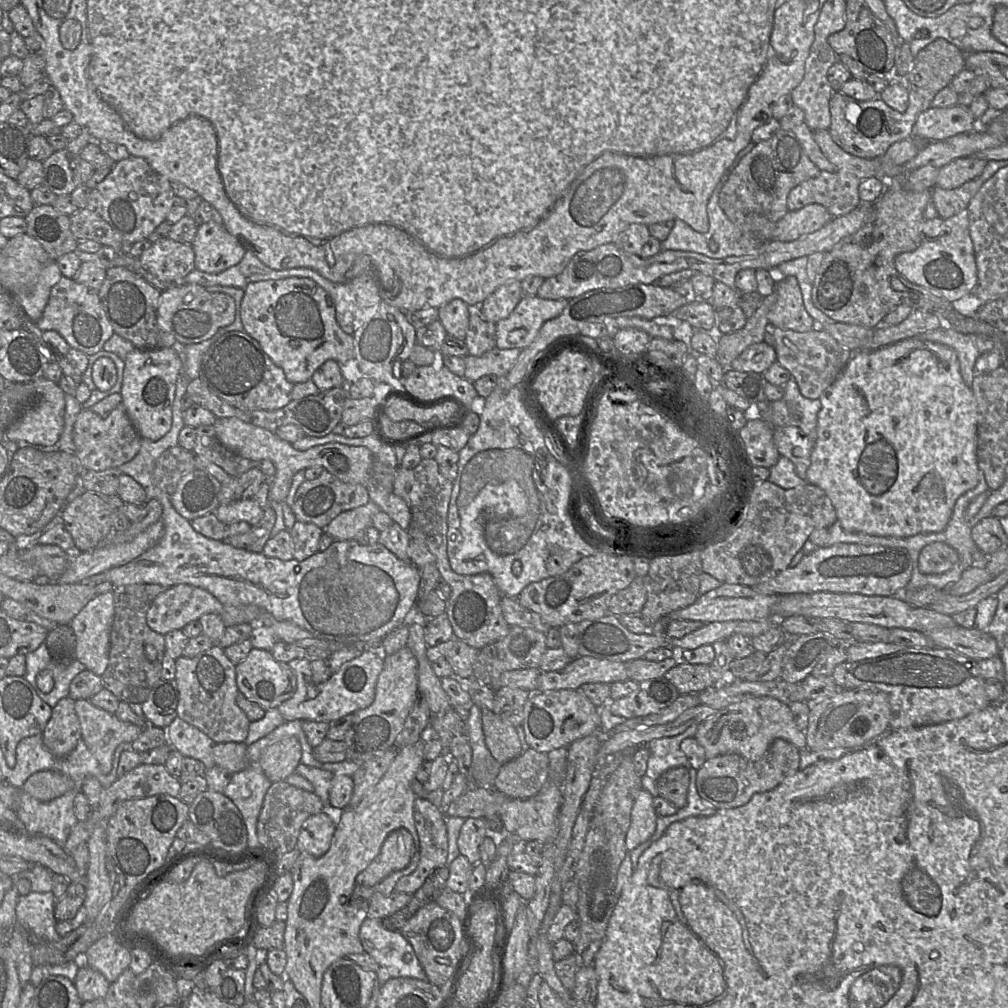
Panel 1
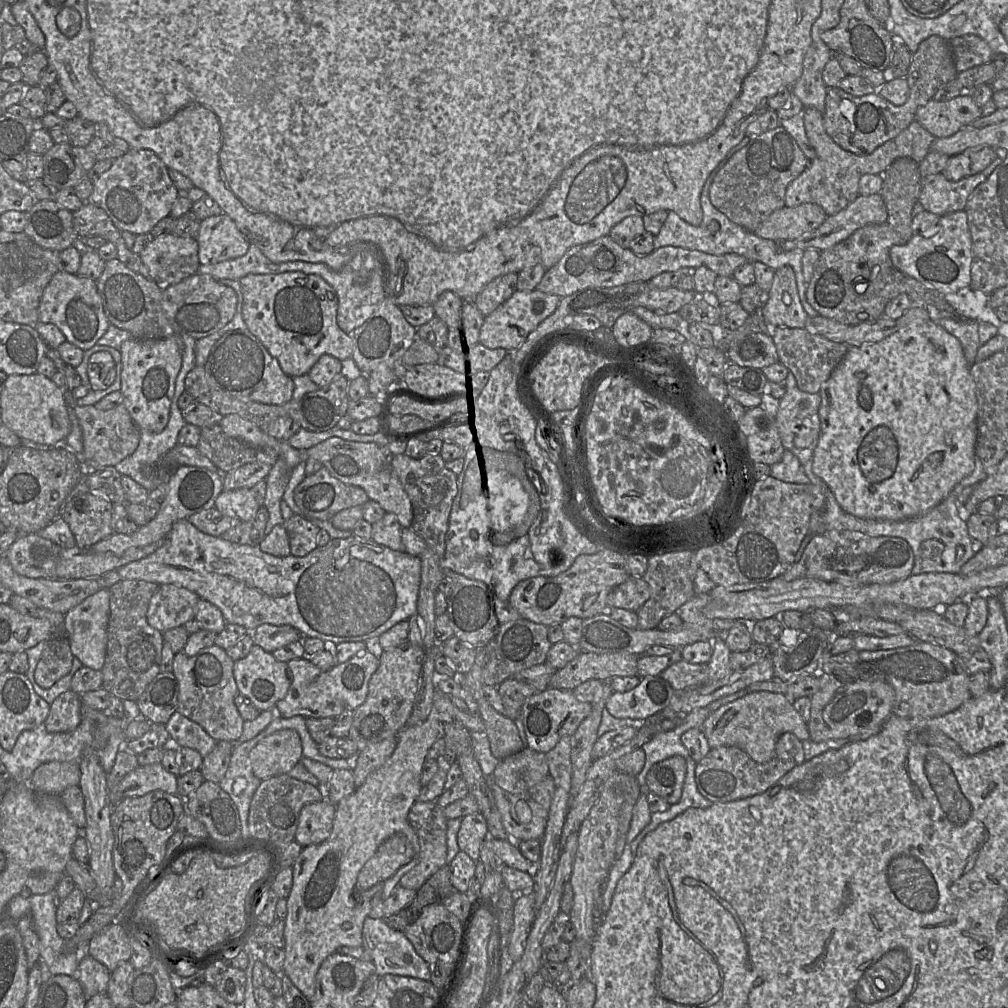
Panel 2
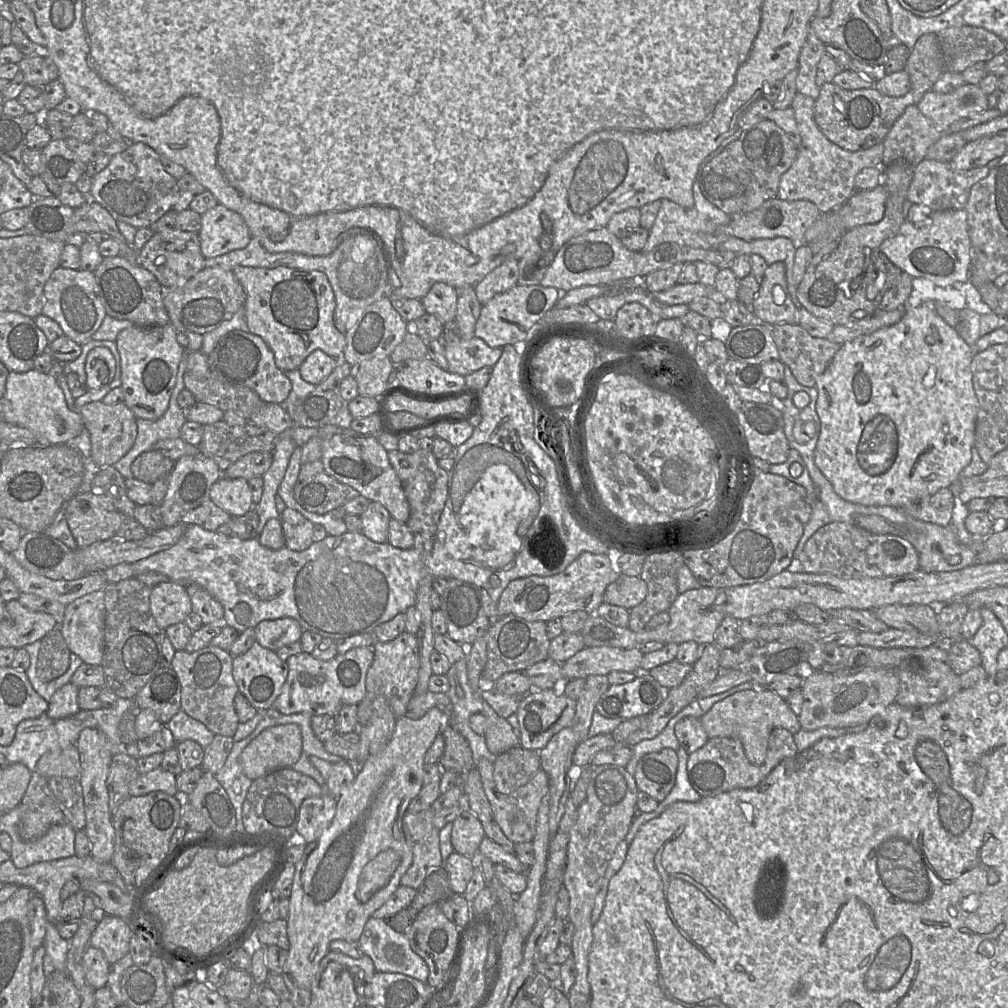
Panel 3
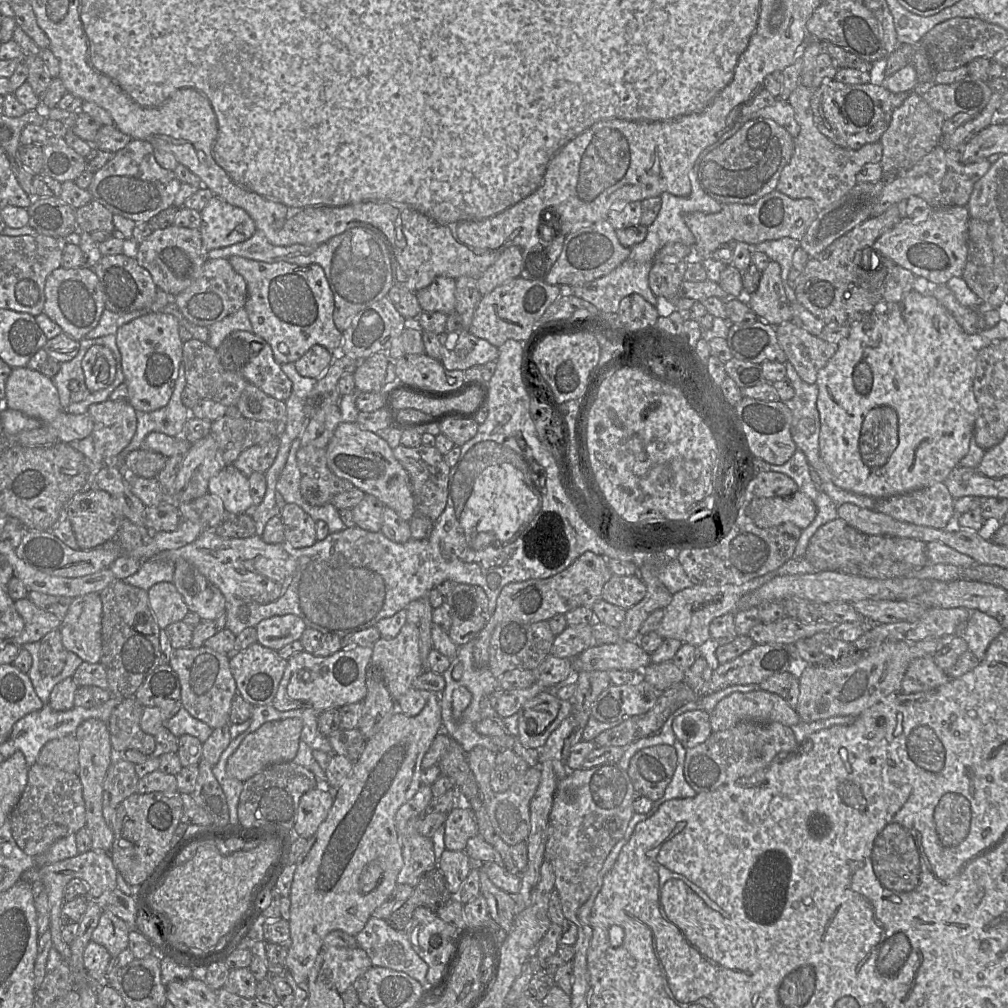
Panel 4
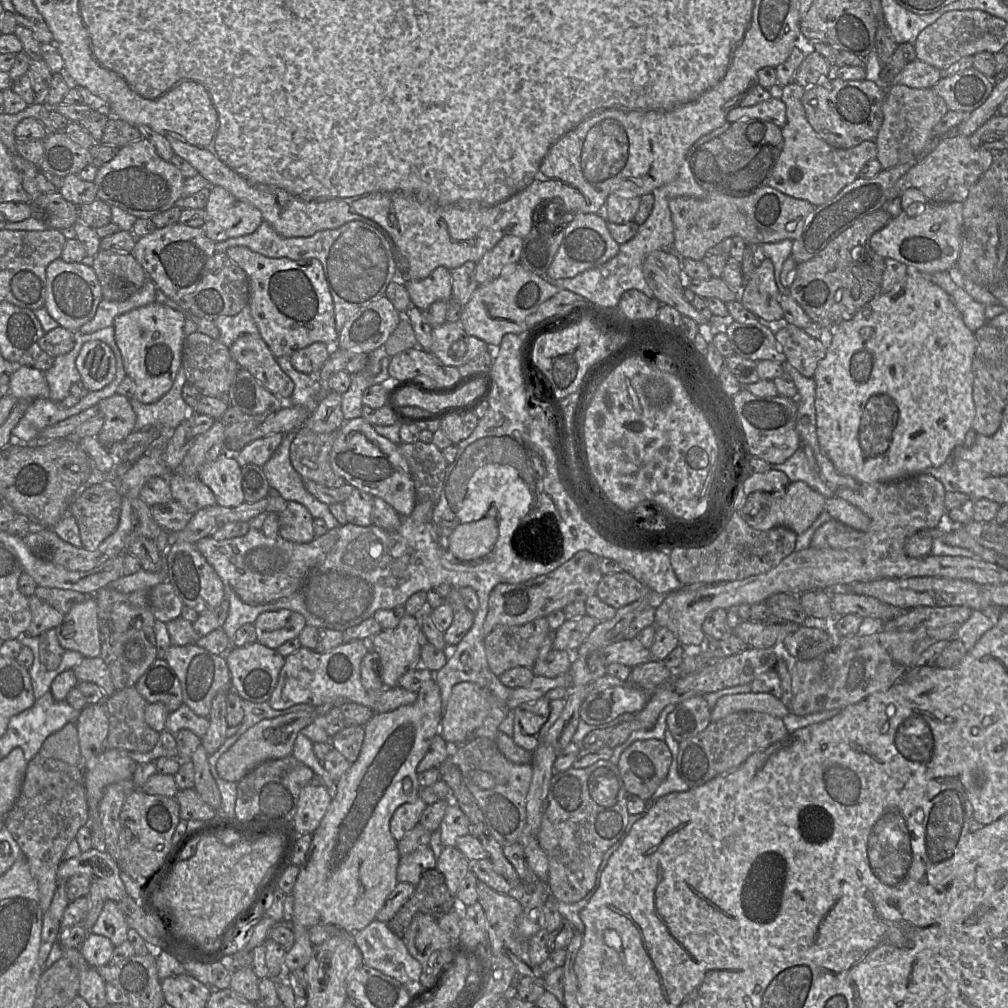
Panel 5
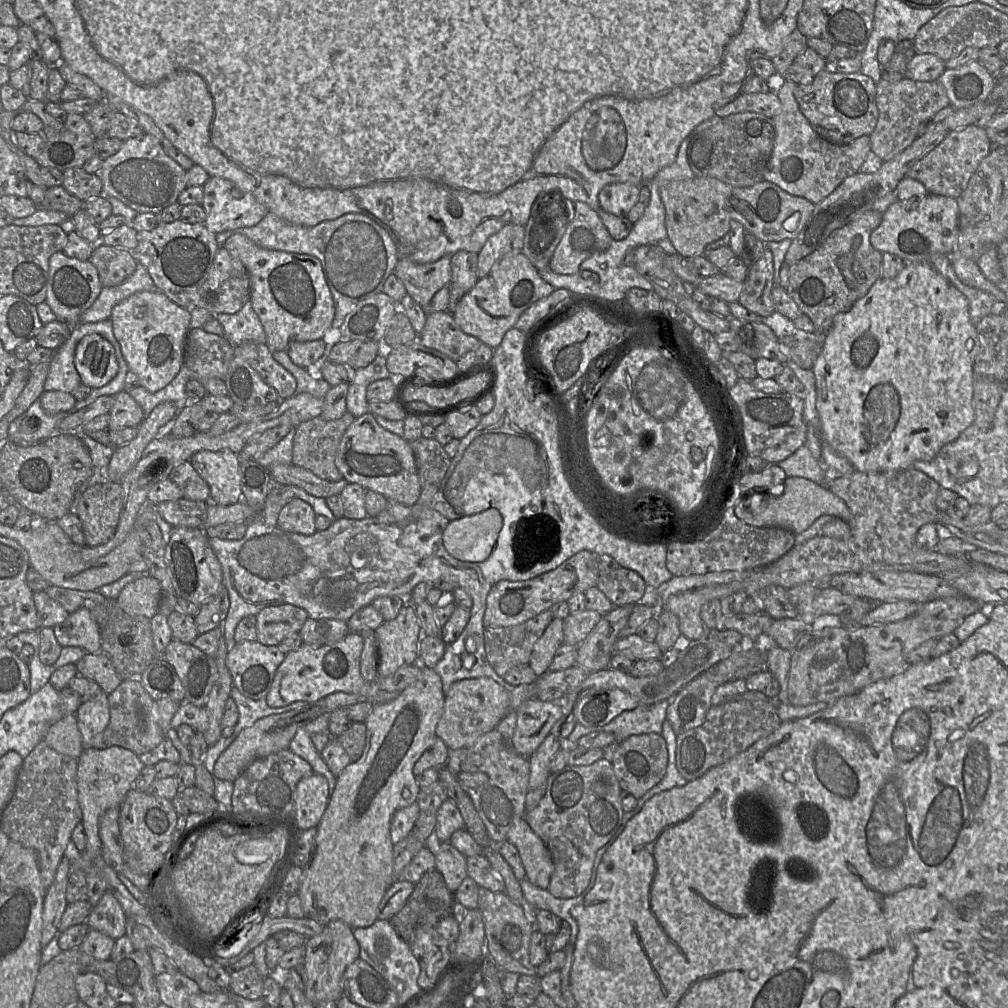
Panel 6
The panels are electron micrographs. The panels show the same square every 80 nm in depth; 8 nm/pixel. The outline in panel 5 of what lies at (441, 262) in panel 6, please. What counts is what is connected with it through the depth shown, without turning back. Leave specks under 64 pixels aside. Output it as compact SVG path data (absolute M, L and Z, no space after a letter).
M437 267L428 277L404 283L414 306L424 310L436 301L448 302L452 298L451 271Z

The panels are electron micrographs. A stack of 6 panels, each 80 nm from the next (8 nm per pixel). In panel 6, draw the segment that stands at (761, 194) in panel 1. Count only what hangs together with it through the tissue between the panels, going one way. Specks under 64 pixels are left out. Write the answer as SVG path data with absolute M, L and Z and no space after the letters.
M755 112L735 113L723 118L713 116L689 134L686 157L696 177L715 178L734 187L750 187L764 180L774 139L773 118Z

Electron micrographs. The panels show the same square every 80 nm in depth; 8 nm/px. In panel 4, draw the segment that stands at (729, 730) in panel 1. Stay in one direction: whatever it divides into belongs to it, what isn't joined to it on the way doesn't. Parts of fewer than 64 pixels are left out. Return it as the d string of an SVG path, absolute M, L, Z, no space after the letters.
M759 689L748 693L735 692L717 703L709 714L712 732L727 730L742 721L779 722L791 728L798 724L801 719L798 713L786 703L785 699L774 693Z

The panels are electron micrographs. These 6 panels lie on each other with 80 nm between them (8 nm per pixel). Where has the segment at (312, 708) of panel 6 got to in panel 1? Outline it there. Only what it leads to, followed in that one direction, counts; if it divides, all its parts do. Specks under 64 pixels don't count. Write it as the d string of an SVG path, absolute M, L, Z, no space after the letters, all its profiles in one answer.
M286 736L264 748L260 756L260 766L272 783L284 781L287 776L295 773L301 753L298 739Z

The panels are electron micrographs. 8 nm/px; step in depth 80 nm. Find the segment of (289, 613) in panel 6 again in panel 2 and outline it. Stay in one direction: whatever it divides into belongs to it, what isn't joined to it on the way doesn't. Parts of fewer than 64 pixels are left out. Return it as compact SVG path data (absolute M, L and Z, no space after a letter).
M261 624L248 632L253 643L269 653L302 639L300 632L289 625Z

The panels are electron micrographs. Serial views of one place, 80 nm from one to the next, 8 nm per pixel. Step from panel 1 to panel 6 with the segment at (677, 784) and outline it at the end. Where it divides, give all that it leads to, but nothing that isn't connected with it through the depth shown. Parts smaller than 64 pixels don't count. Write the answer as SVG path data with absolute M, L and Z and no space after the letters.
M640 734L632 735L618 743L612 765L622 790L640 799L663 780L667 771L668 758L667 743L661 734Z

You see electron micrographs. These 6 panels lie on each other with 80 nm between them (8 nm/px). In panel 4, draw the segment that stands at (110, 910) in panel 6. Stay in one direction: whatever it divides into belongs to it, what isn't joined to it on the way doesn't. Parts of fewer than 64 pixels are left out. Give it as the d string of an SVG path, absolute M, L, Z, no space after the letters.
M103 911L91 940L104 946L111 957L116 957L129 945L130 928L110 911Z

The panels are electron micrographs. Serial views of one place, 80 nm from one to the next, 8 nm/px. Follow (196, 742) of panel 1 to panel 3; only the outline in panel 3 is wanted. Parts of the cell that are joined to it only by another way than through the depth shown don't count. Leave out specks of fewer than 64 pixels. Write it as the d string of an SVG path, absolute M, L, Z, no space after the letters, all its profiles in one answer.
M181 709L166 726L171 731L176 743L193 740L204 749L214 738L214 734L203 723L191 718Z

